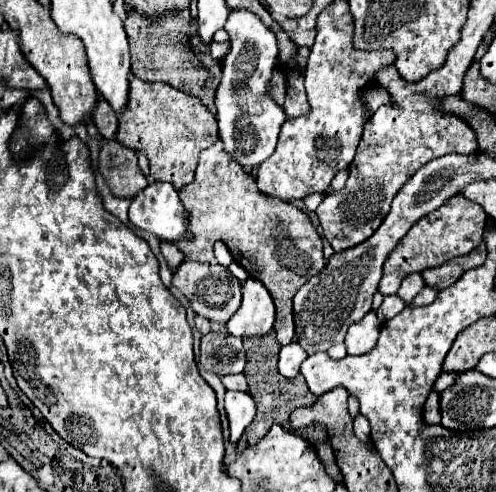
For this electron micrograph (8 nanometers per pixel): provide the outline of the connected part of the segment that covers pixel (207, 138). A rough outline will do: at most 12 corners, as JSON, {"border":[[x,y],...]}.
{"border":[[129,75],[115,141],[177,191],[217,139],[201,99]]}

